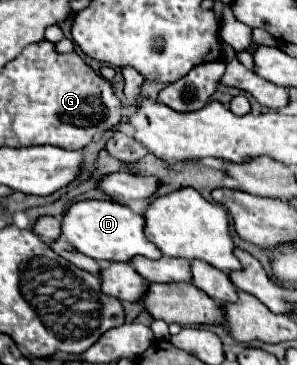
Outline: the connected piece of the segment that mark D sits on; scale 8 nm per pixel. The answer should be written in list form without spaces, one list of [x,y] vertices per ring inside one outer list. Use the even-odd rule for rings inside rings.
[[[87,199],[73,203],[61,221],[61,235],[83,255],[97,261],[129,261],[133,255],[159,259],[159,249],[143,233],[143,215],[109,199]]]

